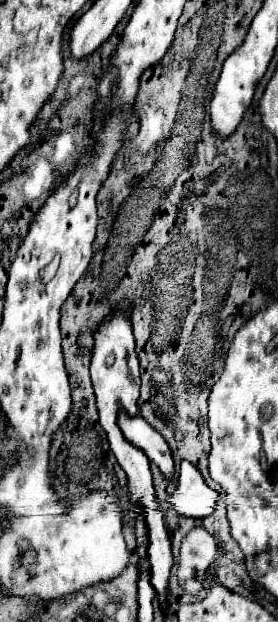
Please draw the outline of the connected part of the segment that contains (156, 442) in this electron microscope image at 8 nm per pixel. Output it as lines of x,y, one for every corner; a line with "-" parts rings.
120,414
118,422
120,422
118,426
124,432
124,436
128,438
128,442
132,442
140,450
144,450
148,460
160,468
162,476
166,480
172,480
174,478
174,460
172,460
172,452
170,452
166,440
142,416
128,418
126,414

